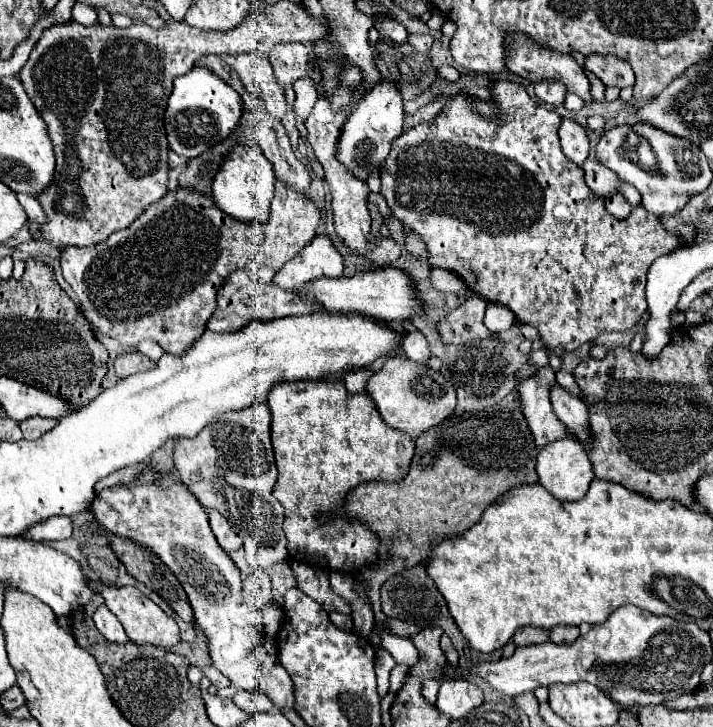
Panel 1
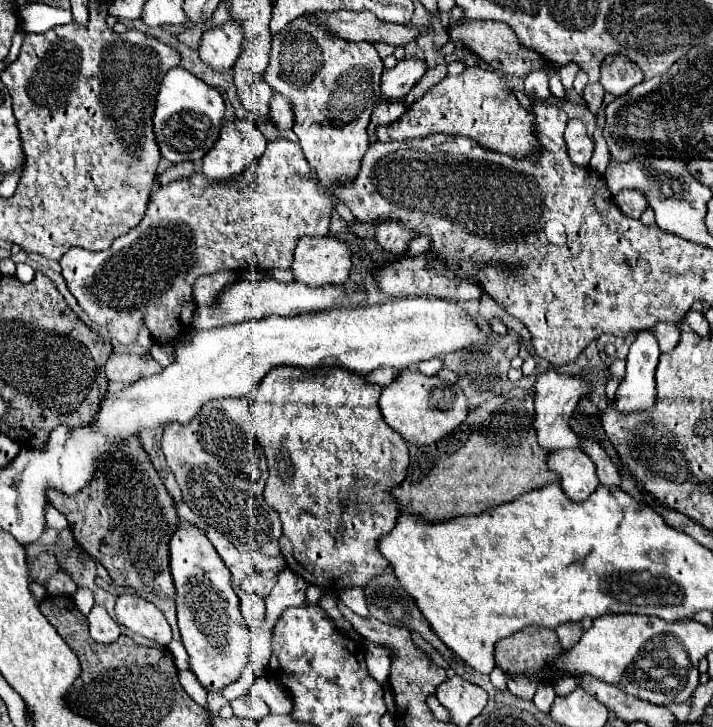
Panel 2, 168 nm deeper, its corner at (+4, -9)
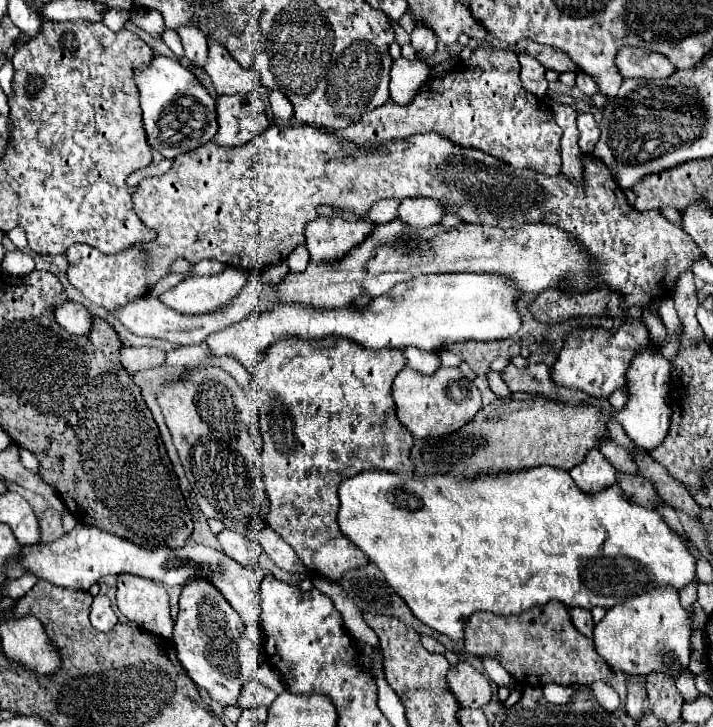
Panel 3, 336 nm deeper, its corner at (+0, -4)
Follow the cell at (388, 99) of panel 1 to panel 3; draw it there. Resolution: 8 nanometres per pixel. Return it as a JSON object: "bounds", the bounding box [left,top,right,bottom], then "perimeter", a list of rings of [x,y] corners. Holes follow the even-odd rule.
{"bounds":[410,21,438,57],"perimeter":[[[416,21],[416,27],[414,27],[410,37],[412,37],[414,49],[418,51],[418,57],[426,57],[426,55],[436,51],[438,37],[426,25],[422,25],[422,21]]]}

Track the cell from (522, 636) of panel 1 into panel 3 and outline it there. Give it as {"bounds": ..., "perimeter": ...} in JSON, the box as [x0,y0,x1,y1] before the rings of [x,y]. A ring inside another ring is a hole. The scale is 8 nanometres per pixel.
{"bounds":[464,599,612,685],"perimeter":[[[554,599],[518,615],[494,615],[488,611],[472,613],[464,627],[464,647],[472,655],[496,659],[520,685],[590,685],[612,677],[612,669],[608,669],[606,661],[596,653],[594,641],[572,625],[568,607]]]}

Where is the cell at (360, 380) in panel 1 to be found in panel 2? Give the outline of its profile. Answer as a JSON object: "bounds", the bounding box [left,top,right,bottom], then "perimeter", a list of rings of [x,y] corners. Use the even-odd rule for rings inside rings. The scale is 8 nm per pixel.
{"bounds":[366,366,398,386],"perimeter":[[[388,366],[376,368],[376,370],[372,370],[372,372],[366,376],[366,382],[370,382],[370,384],[374,382],[374,384],[378,384],[378,386],[388,386],[396,374],[398,374],[398,370],[388,368]]]}

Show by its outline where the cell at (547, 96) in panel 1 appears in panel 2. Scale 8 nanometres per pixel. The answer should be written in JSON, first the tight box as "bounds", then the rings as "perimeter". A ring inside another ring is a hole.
{"bounds":[524,70,552,100],"perimeter":[[[536,70],[534,74],[526,76],[524,78],[524,88],[526,88],[526,94],[532,98],[532,100],[548,100],[552,94],[550,94],[550,88],[548,88],[548,74],[542,72],[542,70]]]}

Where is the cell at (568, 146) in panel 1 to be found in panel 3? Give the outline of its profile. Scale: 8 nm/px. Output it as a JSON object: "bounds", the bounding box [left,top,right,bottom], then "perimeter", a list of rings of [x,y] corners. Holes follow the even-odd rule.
{"bounds":[578,113,600,153],"perimeter":[[[580,113],[578,115],[578,129],[580,129],[580,149],[584,153],[592,153],[598,137],[600,137],[600,129],[594,121],[594,115]]]}

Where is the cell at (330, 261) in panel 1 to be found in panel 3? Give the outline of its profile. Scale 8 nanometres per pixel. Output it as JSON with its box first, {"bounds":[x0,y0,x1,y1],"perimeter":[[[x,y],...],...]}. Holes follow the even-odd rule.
{"bounds":[306,213,376,263],"perimeter":[[[340,213],[332,217],[316,217],[306,225],[306,245],[312,261],[330,263],[346,255],[354,245],[362,243],[364,237],[374,229],[376,223],[360,217],[356,221],[344,219]]]}

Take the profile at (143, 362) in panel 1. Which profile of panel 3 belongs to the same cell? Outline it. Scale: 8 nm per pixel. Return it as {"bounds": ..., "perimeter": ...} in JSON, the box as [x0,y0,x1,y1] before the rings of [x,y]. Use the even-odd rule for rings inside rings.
{"bounds":[120,347,166,375],"perimeter":[[[124,347],[120,361],[122,365],[134,375],[142,369],[152,369],[162,365],[166,359],[166,353],[156,347]]]}

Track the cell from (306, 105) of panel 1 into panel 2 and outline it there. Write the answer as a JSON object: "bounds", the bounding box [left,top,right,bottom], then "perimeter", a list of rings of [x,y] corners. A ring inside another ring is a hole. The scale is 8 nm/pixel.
{"bounds":[270,96,294,130],"perimeter":[[[274,96],[270,102],[270,122],[278,130],[290,130],[294,126],[294,106],[288,102],[288,98]]]}

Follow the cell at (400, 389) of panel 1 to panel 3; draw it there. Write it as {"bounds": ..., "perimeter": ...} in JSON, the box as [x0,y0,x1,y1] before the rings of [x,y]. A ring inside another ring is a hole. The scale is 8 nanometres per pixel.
{"bounds":[394,367,482,437],"perimeter":[[[404,367],[394,379],[394,401],[400,421],[408,431],[418,437],[440,437],[464,427],[482,409],[482,395],[474,381],[466,379],[458,367],[440,367],[434,375],[422,375],[410,367]]]}

